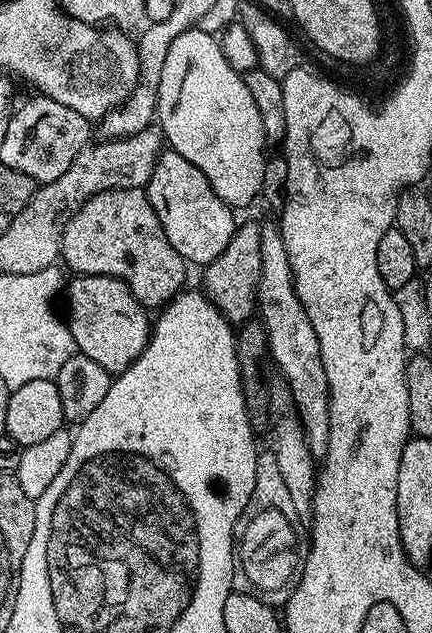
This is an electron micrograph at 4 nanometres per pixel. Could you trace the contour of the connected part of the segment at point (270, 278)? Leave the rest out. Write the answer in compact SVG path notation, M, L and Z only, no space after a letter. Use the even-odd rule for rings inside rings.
M268 223L262 225L262 242L260 243L260 259L262 275L258 284L258 307L260 320L266 326L266 343L269 356L278 364L280 377L290 388L297 415L306 432L307 447L314 455L325 454L330 430L330 392L326 389L324 363L320 359L320 339L316 339L316 331L312 323L308 323L308 315L304 311L304 303L296 295L292 263L288 259L288 247L284 247L284 239L277 228Z

